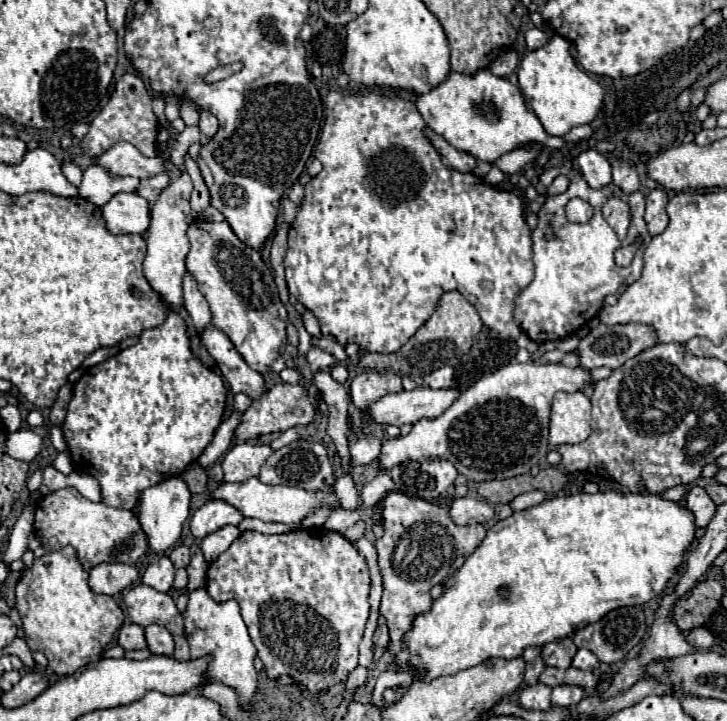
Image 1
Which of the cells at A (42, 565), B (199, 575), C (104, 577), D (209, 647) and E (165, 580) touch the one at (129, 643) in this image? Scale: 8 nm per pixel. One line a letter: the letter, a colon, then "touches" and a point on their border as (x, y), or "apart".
A: touches (118, 631)
B: apart
C: apart
D: apart
E: apart

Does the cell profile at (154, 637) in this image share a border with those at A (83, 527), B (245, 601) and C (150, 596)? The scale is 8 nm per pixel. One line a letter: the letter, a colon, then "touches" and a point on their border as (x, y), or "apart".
A: apart
B: apart
C: touches (167, 630)

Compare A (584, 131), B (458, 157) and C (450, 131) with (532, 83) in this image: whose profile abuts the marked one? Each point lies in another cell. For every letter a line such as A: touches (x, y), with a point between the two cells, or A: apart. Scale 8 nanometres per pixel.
A: touches (576, 126)
B: apart
C: touches (535, 115)

